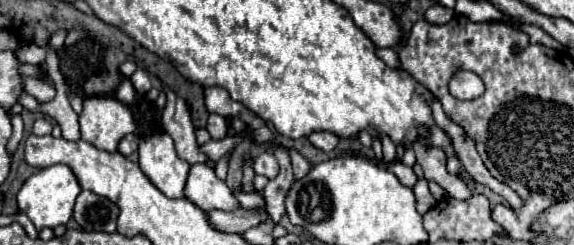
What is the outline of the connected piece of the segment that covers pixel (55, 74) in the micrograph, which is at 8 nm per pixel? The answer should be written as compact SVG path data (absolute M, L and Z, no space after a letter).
M50 41L46 46L46 65L48 65L48 75L54 83L54 89L56 89L56 97L48 103L38 103L32 95L28 95L26 91L20 93L18 97L18 103L32 111L32 113L42 113L46 117L52 117L56 119L56 123L60 125L62 129L62 137L68 139L68 141L78 141L80 139L80 127L78 127L78 115L74 113L72 105L70 105L70 99L68 99L68 89L66 89L66 83L64 83L64 77L58 69L58 55L54 51L54 47L50 45Z

